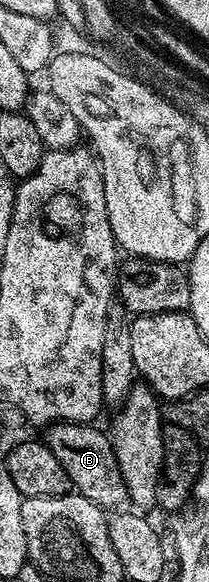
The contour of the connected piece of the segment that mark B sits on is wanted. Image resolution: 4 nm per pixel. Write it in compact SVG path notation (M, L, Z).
M59 421L49 424L45 428L44 442L48 449L52 449L52 453L56 453L56 461L60 461L60 465L64 465L64 473L68 473L71 488L77 494L83 495L97 507L118 509L128 499L124 477L120 473L120 465L116 461L116 453L110 443L109 434L105 430L97 431L96 428L97 426L89 423Z

